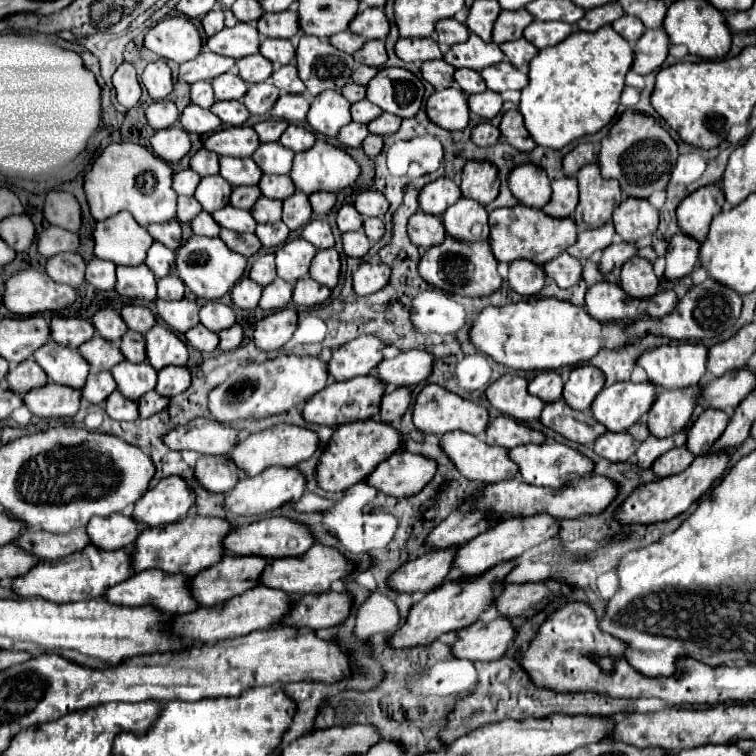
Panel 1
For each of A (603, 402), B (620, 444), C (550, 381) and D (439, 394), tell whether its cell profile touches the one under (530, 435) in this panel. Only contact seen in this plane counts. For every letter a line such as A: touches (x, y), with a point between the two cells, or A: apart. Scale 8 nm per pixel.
A: apart
B: apart
C: apart
D: touches (485, 428)

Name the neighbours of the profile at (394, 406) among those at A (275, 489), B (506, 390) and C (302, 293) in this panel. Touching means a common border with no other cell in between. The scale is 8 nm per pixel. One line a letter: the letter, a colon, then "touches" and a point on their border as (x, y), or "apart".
A: apart
B: apart
C: apart

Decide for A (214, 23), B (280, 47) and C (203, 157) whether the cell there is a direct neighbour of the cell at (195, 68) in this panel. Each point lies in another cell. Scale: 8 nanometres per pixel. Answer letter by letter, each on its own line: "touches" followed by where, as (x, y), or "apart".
A: apart
B: apart
C: apart

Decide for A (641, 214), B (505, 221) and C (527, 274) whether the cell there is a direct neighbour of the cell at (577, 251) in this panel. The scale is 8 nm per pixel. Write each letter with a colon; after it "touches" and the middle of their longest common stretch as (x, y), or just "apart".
A: touches (614, 230)
B: touches (574, 243)
C: apart

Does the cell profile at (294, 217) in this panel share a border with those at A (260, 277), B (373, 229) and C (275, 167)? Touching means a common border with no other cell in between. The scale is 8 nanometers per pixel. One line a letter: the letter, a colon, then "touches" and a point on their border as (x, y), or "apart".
A: apart
B: apart
C: apart

